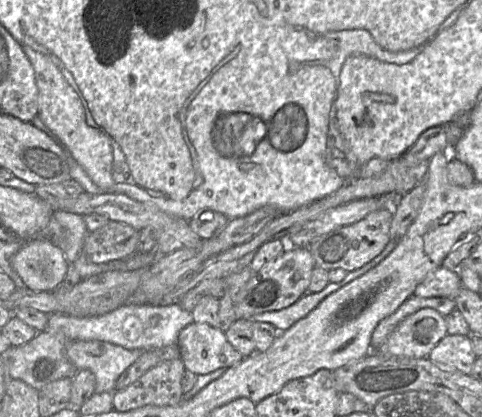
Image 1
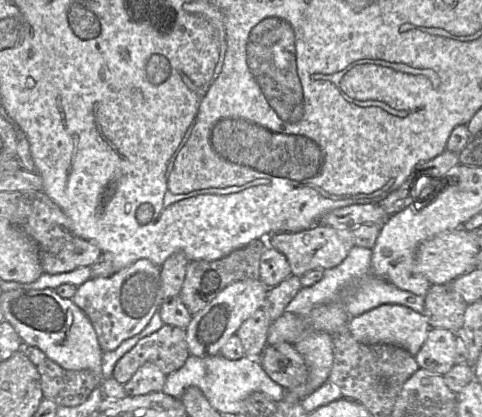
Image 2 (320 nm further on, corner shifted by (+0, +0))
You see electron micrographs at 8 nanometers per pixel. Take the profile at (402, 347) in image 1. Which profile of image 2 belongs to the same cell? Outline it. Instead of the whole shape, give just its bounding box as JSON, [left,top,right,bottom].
[346,304,430,356]

